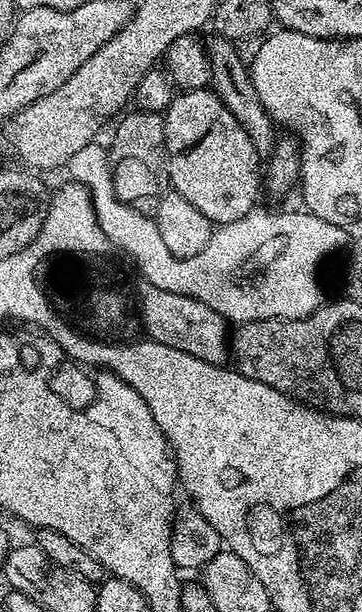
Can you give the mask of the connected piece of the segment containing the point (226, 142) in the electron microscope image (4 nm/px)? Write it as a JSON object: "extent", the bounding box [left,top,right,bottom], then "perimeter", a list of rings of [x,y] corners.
{"extent":[163,88,261,226],"perimeter":[[[198,88],[192,92],[180,91],[178,95],[171,101],[165,115],[163,116],[163,125],[165,126],[165,146],[167,147],[167,175],[169,184],[174,191],[179,192],[188,200],[193,202],[193,206],[197,206],[197,210],[201,210],[201,214],[205,214],[205,218],[209,218],[212,225],[218,226],[228,224],[229,222],[237,222],[237,218],[245,218],[245,214],[249,214],[260,203],[259,188],[261,192],[261,157],[255,152],[253,142],[249,142],[249,134],[245,134],[245,130],[237,122],[237,118],[233,118],[233,114],[221,102],[221,98],[213,91],[207,88]]]}

